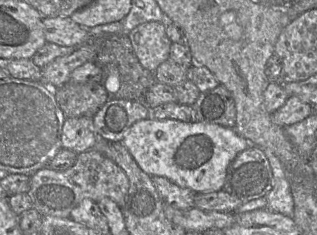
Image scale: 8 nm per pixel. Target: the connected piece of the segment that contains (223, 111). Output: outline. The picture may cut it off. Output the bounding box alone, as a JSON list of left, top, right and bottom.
[193,84,236,128]

